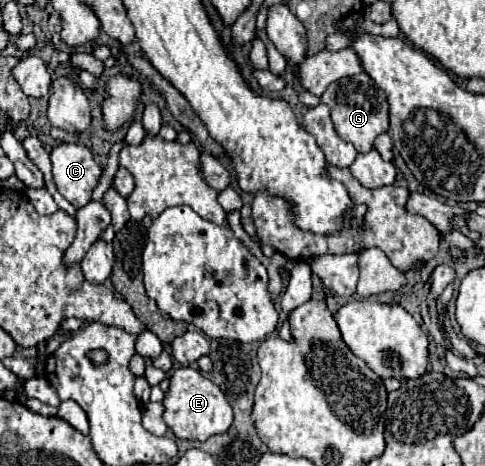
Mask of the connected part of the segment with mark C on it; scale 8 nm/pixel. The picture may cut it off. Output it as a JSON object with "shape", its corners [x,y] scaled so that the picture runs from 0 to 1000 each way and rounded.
{"shape":[[[126,307],[103,330],[107,373],[120,412],[148,438],[173,442],[206,391],[210,361],[186,318],[159,307]]]}

